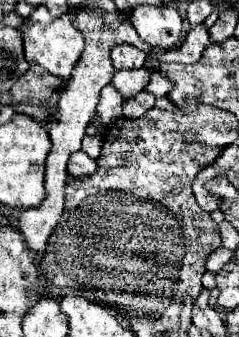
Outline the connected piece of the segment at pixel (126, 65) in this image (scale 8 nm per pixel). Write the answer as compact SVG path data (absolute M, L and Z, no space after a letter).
M117 45L111 51L111 61L113 67L119 69L141 69L145 65L147 55L139 49L135 49L133 45Z

